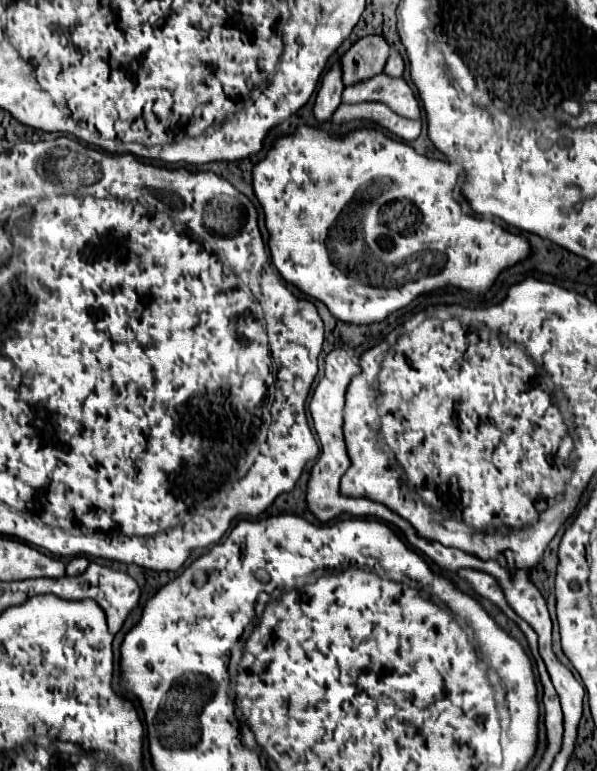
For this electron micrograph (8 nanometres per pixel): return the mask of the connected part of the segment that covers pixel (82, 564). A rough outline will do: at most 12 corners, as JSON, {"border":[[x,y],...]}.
{"border":[[75,557],[67,563],[67,575],[79,575],[89,565],[87,557]]}

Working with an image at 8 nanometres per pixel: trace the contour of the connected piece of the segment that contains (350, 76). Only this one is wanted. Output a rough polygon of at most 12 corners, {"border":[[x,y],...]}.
{"border":[[367,35],[341,57],[343,83],[383,73],[391,45]]}

